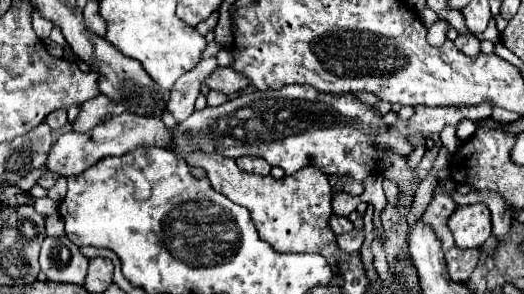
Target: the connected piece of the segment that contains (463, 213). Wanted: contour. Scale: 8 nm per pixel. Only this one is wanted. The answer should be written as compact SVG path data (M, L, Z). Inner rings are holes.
M483 203L457 207L449 219L449 229L455 237L457 247L481 247L491 235L491 213Z

